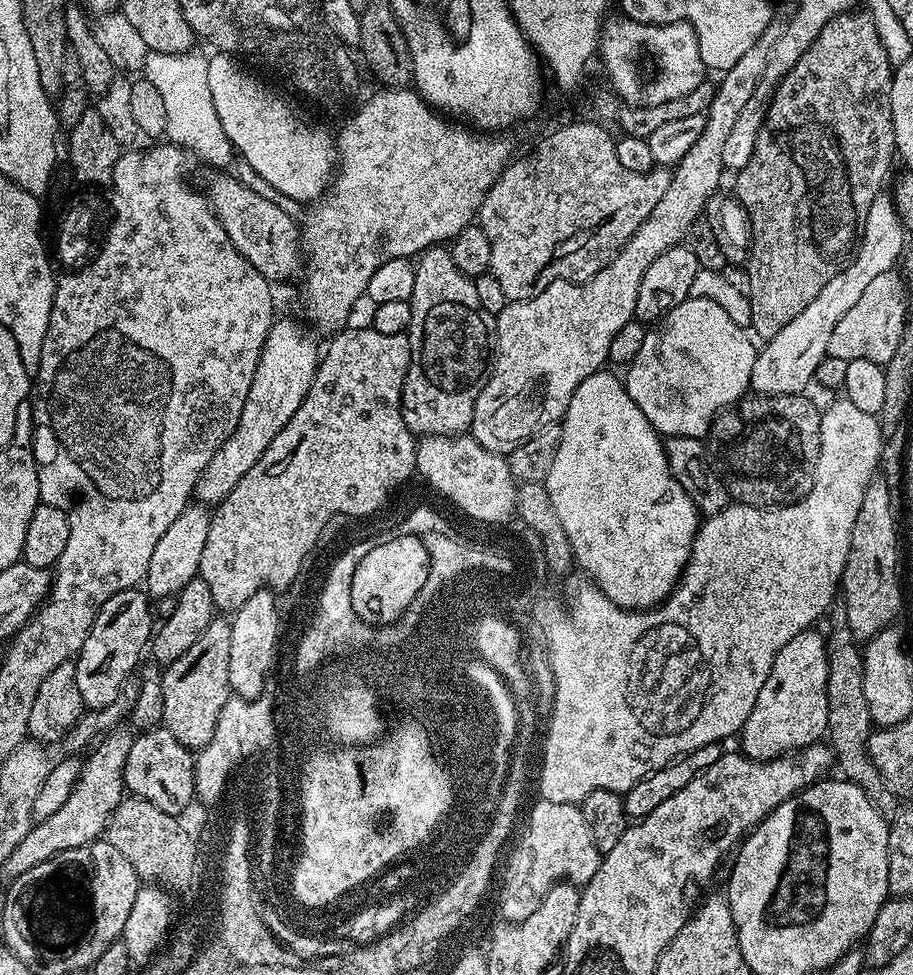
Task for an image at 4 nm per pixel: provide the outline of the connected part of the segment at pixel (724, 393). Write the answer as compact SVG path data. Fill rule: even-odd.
M689 296L688 299L681 302L678 306L674 306L674 310L670 310L665 314L655 326L649 327L645 331L642 338L642 350L638 350L638 354L632 359L631 364L627 365L626 372L628 372L628 376L625 375L623 377L624 386L630 394L630 398L634 398L634 402L638 402L638 410L642 410L642 414L646 414L646 418L656 427L657 432L665 437L689 436L695 440L707 437L708 430L711 428L716 415L724 411L725 408L733 407L749 391L756 353L758 351L757 345L752 345L751 339L753 340L753 337L743 327L739 326L737 322L734 322L734 319L730 318L722 306L707 298Z

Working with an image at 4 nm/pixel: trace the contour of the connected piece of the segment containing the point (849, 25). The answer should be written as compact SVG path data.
M853 10L836 16L830 22L826 22L826 26L822 26L818 38L810 42L806 54L798 58L798 62L780 80L776 91L770 97L770 115L758 130L754 150L750 154L750 162L746 162L744 169L735 173L736 189L734 189L736 199L740 200L742 206L748 211L752 227L752 243L746 252L748 255L746 293L752 307L750 328L757 337L761 336L761 341L766 342L774 338L774 334L778 334L778 330L782 330L786 322L791 322L795 316L802 314L802 310L806 310L806 306L810 306L810 302L818 298L822 286L826 286L826 282L830 282L834 274L842 271L856 257L856 249L860 246L860 239L866 226L866 214L870 214L870 202L874 202L874 198L881 195L883 188L880 187L883 186L884 179L892 168L892 156L894 160L897 155L894 122L890 118L890 86L893 71L894 65L887 58L887 52L883 49L878 30L869 13L864 10Z

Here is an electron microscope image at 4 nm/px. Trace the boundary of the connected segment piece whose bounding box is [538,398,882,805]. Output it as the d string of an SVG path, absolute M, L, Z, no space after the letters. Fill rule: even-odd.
M839 398L827 409L826 407L820 413L820 449L818 450L818 462L816 463L816 469L814 470L814 482L810 486L810 494L806 494L799 502L796 504L784 504L781 508L755 508L749 504L742 504L739 502L729 503L728 507L723 508L718 514L707 517L697 527L696 537L692 543L692 549L688 555L688 561L684 567L684 572L680 575L680 581L676 584L676 589L668 595L661 604L656 605L655 608L645 608L643 610L633 610L630 608L619 608L617 604L612 604L610 598L606 598L606 594L602 594L602 590L597 588L591 580L587 578L579 578L580 580L572 580L568 584L568 590L566 590L566 600L576 600L582 608L582 614L580 614L580 622L582 622L582 616L586 616L586 622L590 622L590 626L582 626L582 628L566 628L562 630L562 624L556 624L560 626L560 630L556 632L551 632L551 634L564 634L564 632L574 632L574 630L590 630L588 634L592 636L592 648L590 650L580 650L580 652L564 652L564 650L558 650L560 654L554 654L560 658L560 695L559 700L557 701L556 706L556 719L554 723L554 728L564 728L564 738L562 738L562 764L554 766L556 770L546 770L546 778L562 778L562 786L564 790L562 792L550 792L546 788L546 780L538 780L544 785L544 790L548 796L551 797L551 800L564 800L567 804L579 805L587 796L590 795L594 790L610 790L611 792L625 793L629 792L631 788L634 787L638 782L642 782L642 778L649 776L654 770L662 770L671 764L673 760L679 760L680 757L684 756L687 752L693 752L698 750L698 746L706 746L707 744L720 744L724 742L724 739L727 736L735 737L739 733L740 729L744 727L746 718L750 718L750 710L754 710L754 702L758 702L758 690L762 690L762 682L766 682L766 674L770 674L770 666L774 666L774 658L778 654L778 650L782 650L782 646L786 646L786 642L790 642L790 638L794 638L794 634L802 634L807 628L813 627L817 622L816 619L820 615L827 613L829 609L833 607L834 601L832 599L837 599L838 589L841 587L842 581L844 579L844 567L848 561L848 555L850 554L850 538L852 537L852 531L854 530L854 518L858 518L858 510L862 510L862 494L866 494L866 486L870 486L870 482L877 475L876 467L880 464L880 444L882 444L882 437L880 433L880 422L879 419L873 413L867 412L866 410L858 410L858 406L854 406L854 402L850 402L846 398ZM598 608L602 608L602 632L596 632L596 612Z

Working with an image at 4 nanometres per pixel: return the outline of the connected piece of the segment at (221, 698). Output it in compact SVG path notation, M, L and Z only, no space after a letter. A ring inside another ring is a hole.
M213 618L210 622L210 626L206 626L206 630L202 630L198 642L194 642L194 646L190 646L190 650L186 650L186 654L182 654L182 658L178 658L173 664L167 665L167 667L163 669L164 676L161 675L159 677L160 685L162 685L162 706L164 707L164 719L162 724L163 727L171 730L174 734L174 738L178 738L178 742L182 742L182 746L186 746L193 750L199 750L208 745L212 740L214 730L218 726L220 712L228 707L227 698L231 694L231 633L231 619Z

